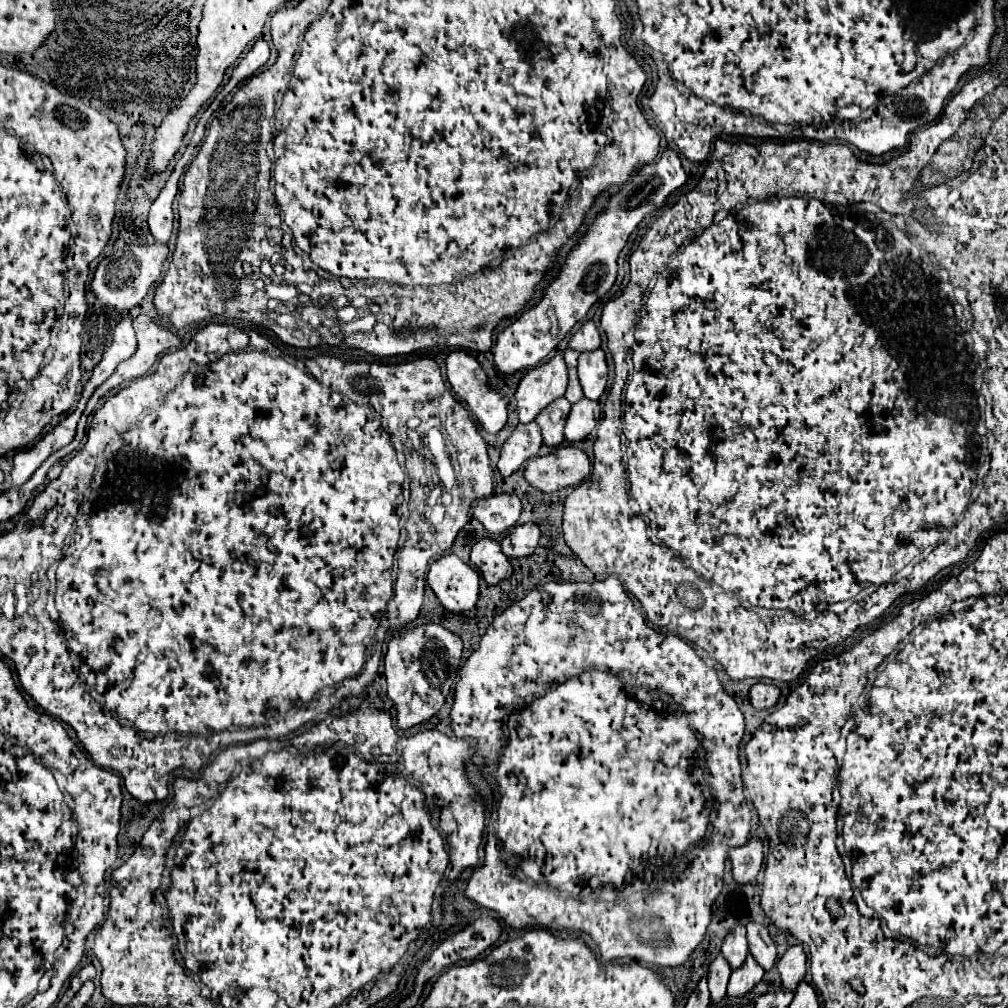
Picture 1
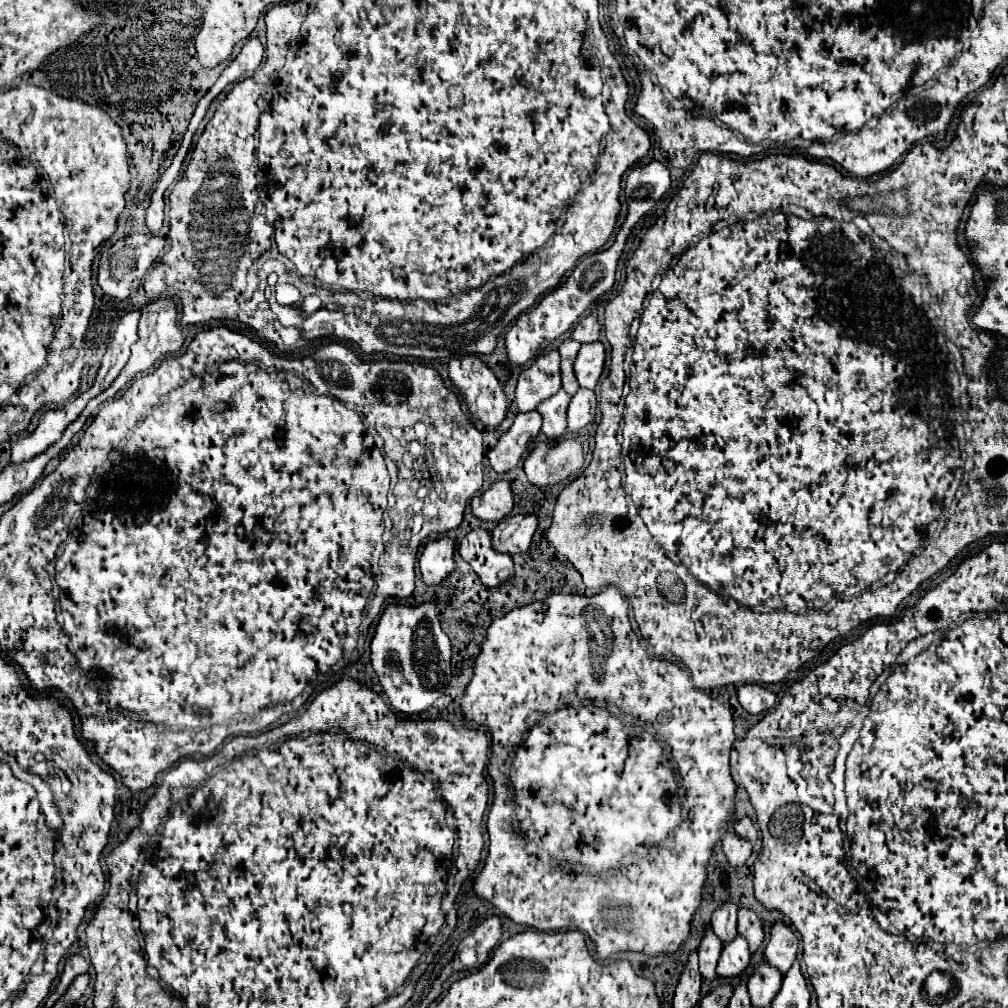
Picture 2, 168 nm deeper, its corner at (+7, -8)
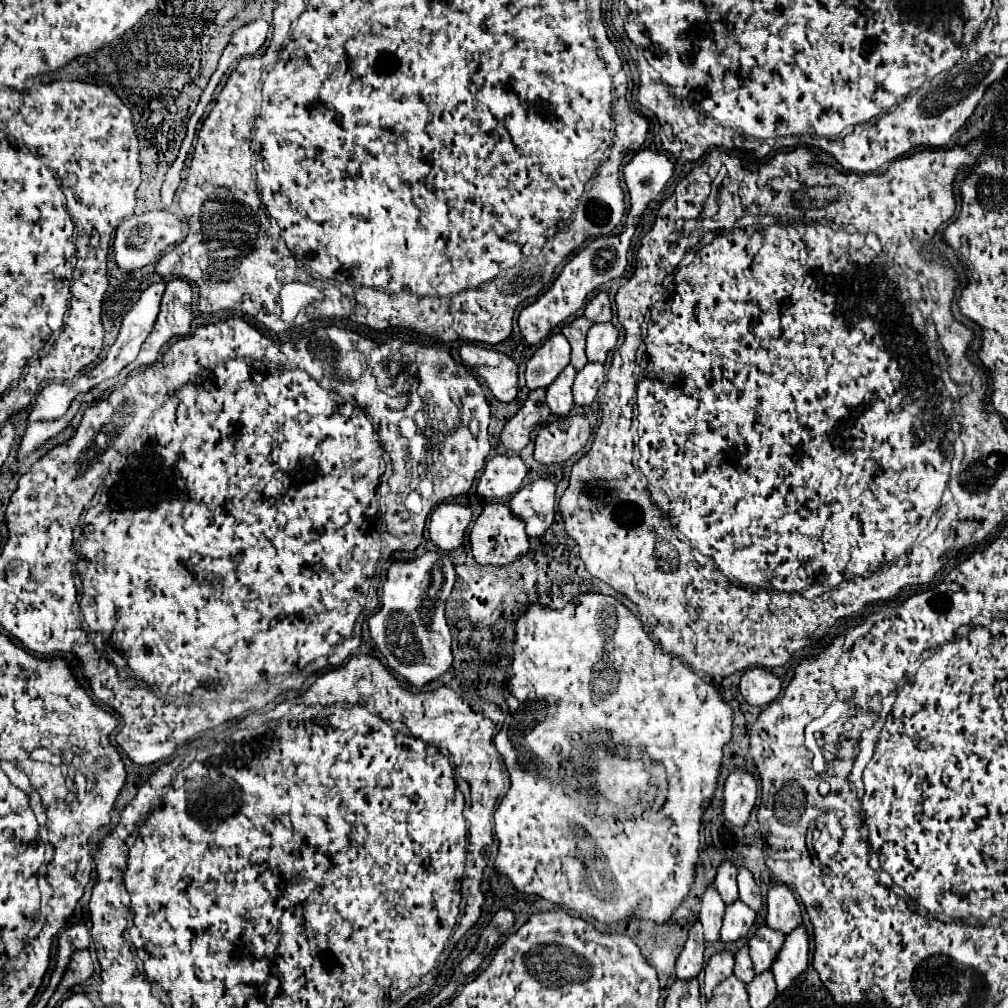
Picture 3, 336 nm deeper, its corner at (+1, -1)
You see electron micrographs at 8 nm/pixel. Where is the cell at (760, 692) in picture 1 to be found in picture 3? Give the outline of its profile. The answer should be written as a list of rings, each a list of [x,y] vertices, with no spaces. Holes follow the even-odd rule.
[[[748,669],[740,679],[740,693],[754,707],[764,707],[772,703],[780,695],[780,689],[780,679],[768,669]]]

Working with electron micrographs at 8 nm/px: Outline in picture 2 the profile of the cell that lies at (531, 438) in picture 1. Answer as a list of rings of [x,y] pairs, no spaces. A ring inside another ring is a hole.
[[[538,410],[516,414],[516,420],[510,426],[510,430],[502,434],[498,444],[488,452],[490,466],[498,474],[512,470],[520,462],[530,442],[538,436],[540,428],[542,428],[542,416]]]

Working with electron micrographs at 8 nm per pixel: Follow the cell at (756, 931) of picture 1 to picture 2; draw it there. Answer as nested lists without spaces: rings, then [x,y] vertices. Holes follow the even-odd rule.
[[[744,906],[738,910],[738,932],[748,940],[752,952],[756,952],[756,948],[764,940],[764,930],[762,930],[760,916],[756,912],[744,908]]]

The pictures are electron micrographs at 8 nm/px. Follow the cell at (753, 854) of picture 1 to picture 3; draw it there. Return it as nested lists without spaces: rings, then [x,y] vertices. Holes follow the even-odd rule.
[[[732,771],[724,785],[724,817],[734,827],[744,827],[750,821],[750,813],[756,807],[756,781],[746,771]]]

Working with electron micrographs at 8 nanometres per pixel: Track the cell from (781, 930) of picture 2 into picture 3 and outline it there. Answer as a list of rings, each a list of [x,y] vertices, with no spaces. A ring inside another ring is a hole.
[[[786,885],[770,887],[766,911],[766,925],[770,925],[770,929],[778,929],[784,935],[790,935],[802,923],[798,901]]]

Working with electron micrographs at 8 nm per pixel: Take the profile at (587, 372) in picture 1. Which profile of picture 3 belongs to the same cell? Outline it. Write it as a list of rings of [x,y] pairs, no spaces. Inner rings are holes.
[[[596,323],[590,327],[586,337],[586,357],[588,361],[606,361],[610,349],[614,349],[618,339],[618,329],[612,323]]]

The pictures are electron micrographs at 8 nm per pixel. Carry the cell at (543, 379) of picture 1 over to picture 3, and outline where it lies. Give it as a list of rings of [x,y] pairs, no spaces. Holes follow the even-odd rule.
[[[556,333],[550,339],[546,339],[540,345],[540,349],[532,355],[532,359],[526,363],[526,387],[530,391],[550,387],[568,363],[570,343],[562,333]]]

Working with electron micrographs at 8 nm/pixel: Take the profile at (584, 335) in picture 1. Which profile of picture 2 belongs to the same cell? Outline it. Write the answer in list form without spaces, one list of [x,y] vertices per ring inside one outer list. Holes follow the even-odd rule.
[[[586,316],[582,318],[576,328],[572,330],[572,338],[578,340],[580,344],[588,344],[588,342],[596,342],[600,336],[600,324],[598,324],[598,318],[596,316]]]

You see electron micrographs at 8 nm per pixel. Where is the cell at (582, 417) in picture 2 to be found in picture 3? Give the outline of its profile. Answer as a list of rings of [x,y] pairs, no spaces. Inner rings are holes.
[[[586,363],[586,367],[576,373],[576,383],[572,387],[574,403],[578,407],[592,405],[602,383],[604,383],[604,367],[600,363]]]

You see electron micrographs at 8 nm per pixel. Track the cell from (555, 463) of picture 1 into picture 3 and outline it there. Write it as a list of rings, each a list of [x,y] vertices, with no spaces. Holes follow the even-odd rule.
[[[584,415],[558,417],[538,431],[534,459],[542,465],[566,463],[586,447],[590,435],[592,429]]]

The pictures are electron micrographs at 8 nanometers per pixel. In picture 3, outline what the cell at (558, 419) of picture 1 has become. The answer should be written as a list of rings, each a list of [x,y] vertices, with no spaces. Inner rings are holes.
[[[568,365],[556,377],[556,381],[546,389],[546,403],[556,417],[566,417],[574,407],[574,401],[572,401],[574,377],[576,377],[576,371],[572,365]]]

